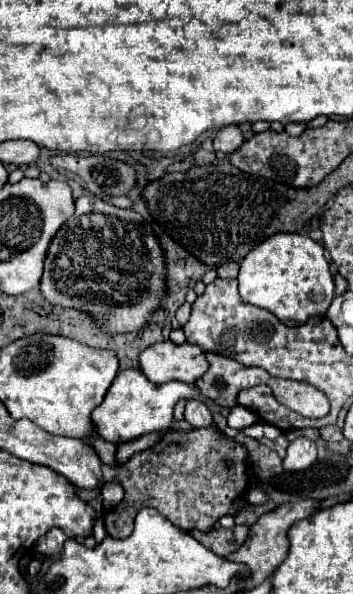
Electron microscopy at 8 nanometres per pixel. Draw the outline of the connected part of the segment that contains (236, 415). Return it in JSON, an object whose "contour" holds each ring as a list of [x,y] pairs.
{"contour":[[[238,405],[236,408],[230,410],[227,424],[231,428],[243,430],[254,424],[257,418],[256,414],[252,413],[248,408]]]}

